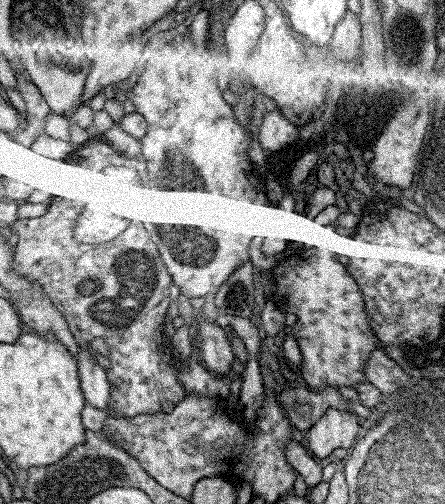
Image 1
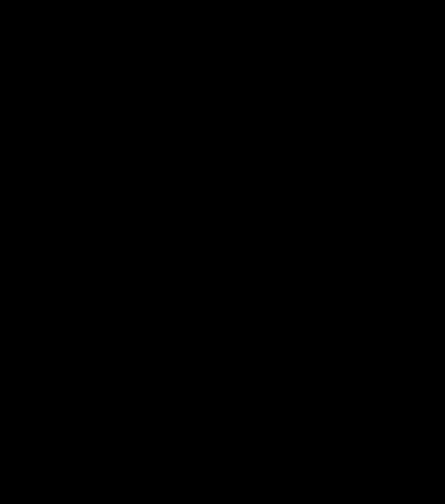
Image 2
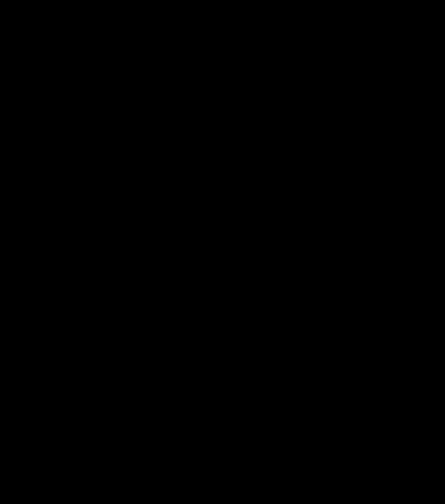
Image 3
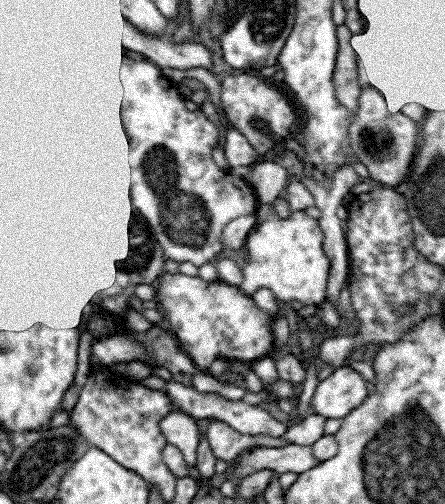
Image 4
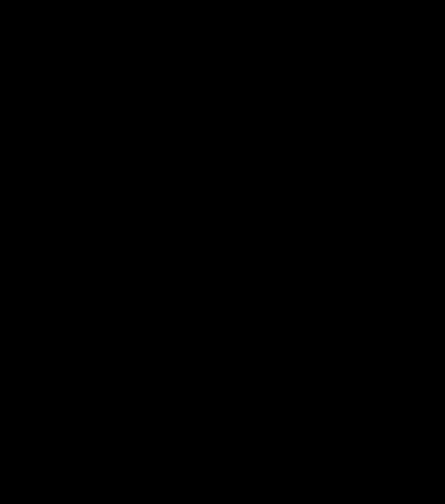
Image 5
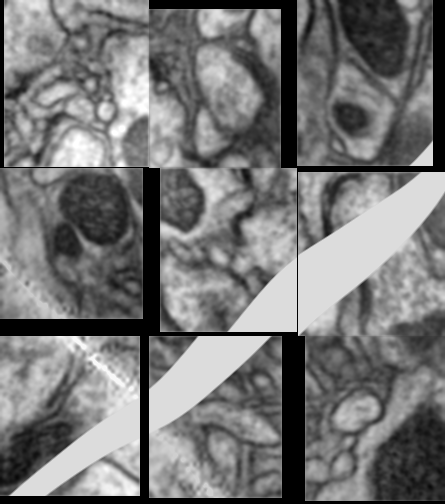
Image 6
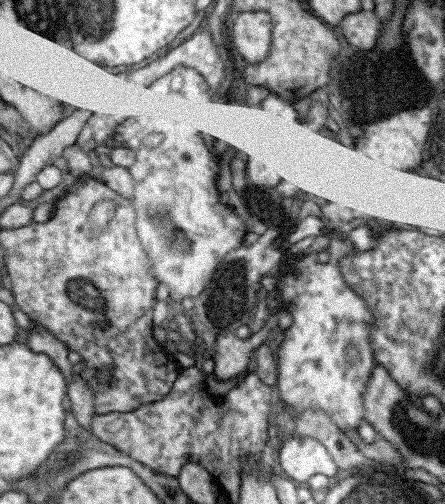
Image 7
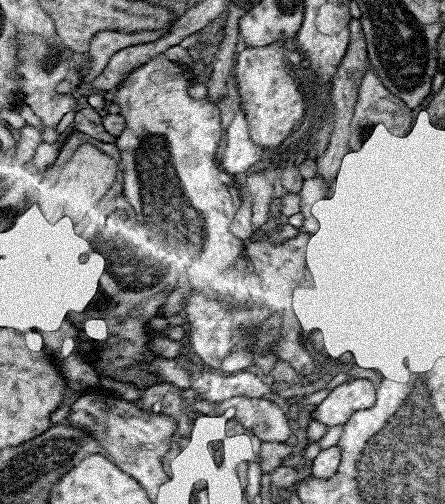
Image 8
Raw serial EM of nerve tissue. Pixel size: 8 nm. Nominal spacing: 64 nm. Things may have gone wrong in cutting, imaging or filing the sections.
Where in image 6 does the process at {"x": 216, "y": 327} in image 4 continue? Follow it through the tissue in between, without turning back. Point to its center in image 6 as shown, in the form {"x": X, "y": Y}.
{"x": 192, "y": 297}

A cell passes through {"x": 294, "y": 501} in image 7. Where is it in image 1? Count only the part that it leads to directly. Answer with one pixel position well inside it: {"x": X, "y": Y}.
{"x": 303, "y": 462}

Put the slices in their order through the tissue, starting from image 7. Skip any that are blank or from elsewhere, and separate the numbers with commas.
7, 1, 8, 6, 4

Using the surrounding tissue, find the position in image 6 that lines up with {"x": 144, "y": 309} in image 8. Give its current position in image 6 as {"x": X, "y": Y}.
{"x": 112, "y": 263}

